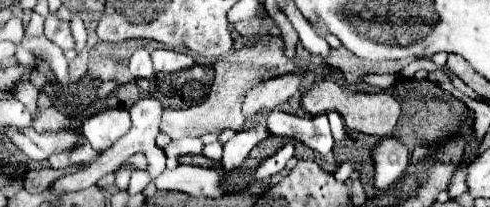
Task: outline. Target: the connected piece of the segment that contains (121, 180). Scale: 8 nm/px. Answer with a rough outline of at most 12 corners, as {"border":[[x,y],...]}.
{"border":[[129,164],[115,172],[115,184],[119,190],[125,190],[131,176]]}

